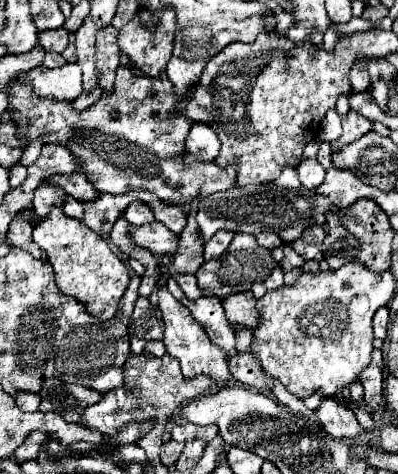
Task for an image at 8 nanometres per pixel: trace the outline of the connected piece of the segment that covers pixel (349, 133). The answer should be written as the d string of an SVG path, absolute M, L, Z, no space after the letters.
M351 110L347 116L343 116L343 134L341 134L341 138L337 138L337 140L331 142L333 154L339 152L339 148L343 144L351 144L351 142L359 140L369 130L371 130L371 122L367 118L363 118L361 114L357 114L357 112Z

